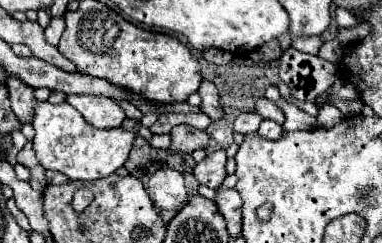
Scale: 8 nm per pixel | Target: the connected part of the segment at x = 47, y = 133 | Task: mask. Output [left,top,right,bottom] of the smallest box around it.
[31,100,135,180]

